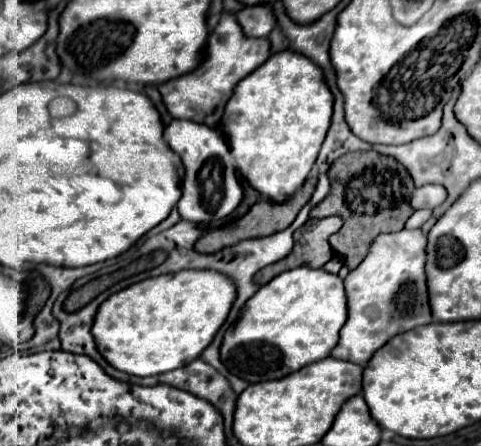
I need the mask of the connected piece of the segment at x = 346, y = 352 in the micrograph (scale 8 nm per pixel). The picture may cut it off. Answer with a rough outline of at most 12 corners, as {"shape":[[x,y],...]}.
{"shape":[[421,230],[377,236],[345,278],[333,358],[365,366],[433,322]]}

